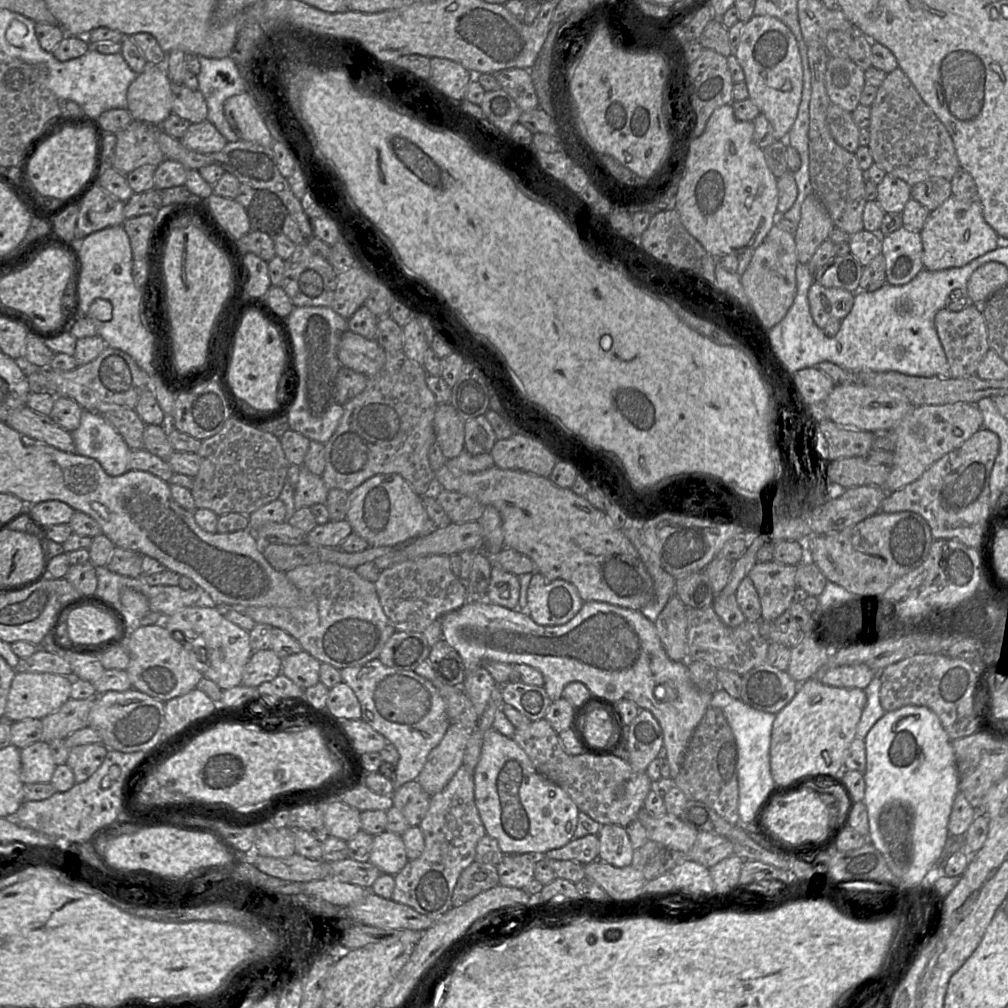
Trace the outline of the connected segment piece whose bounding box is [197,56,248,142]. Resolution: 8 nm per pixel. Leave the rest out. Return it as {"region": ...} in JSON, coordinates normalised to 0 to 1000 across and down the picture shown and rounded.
{"region":[[[196,56],[198,71],[196,89],[205,104],[205,118],[222,135],[225,141],[237,140],[222,115],[222,101],[225,97],[246,90],[246,79],[240,67],[226,56],[223,58],[206,58]]]}

